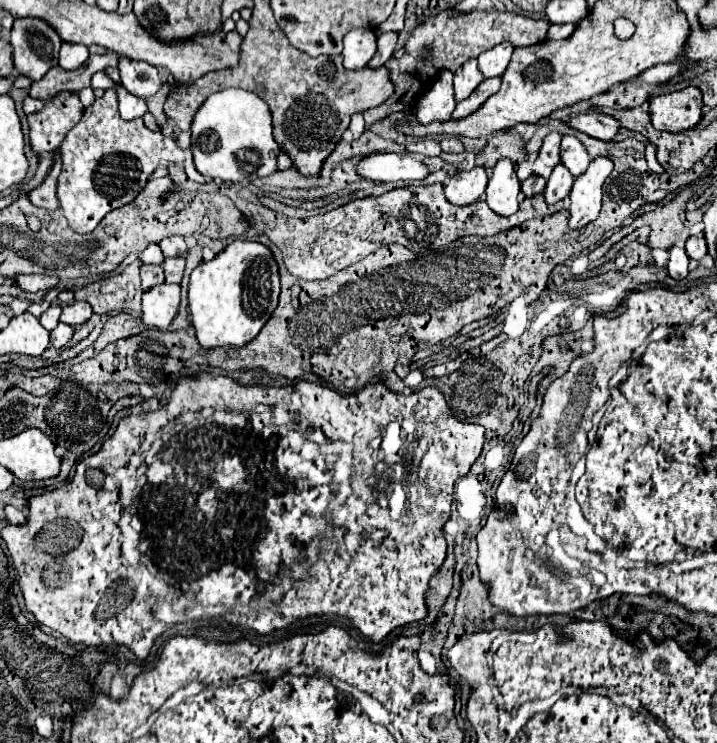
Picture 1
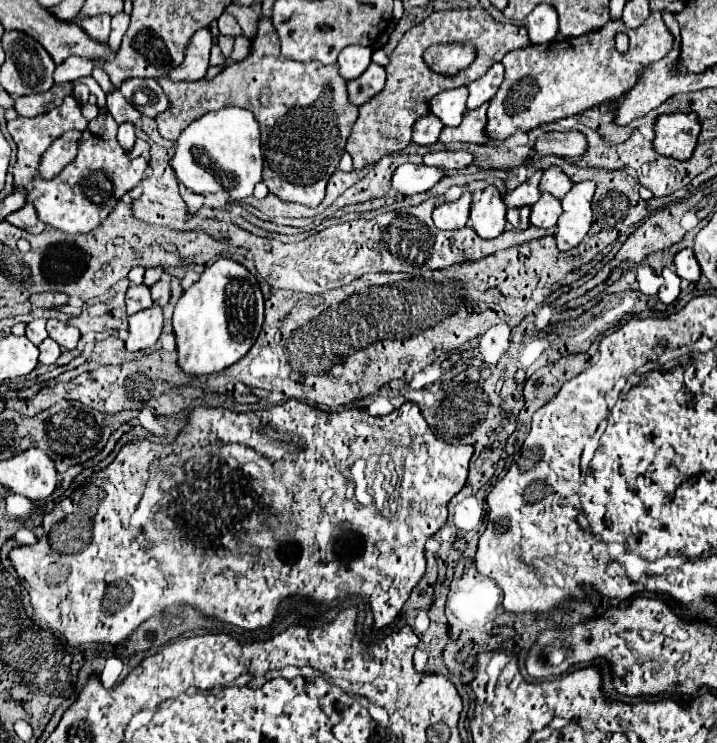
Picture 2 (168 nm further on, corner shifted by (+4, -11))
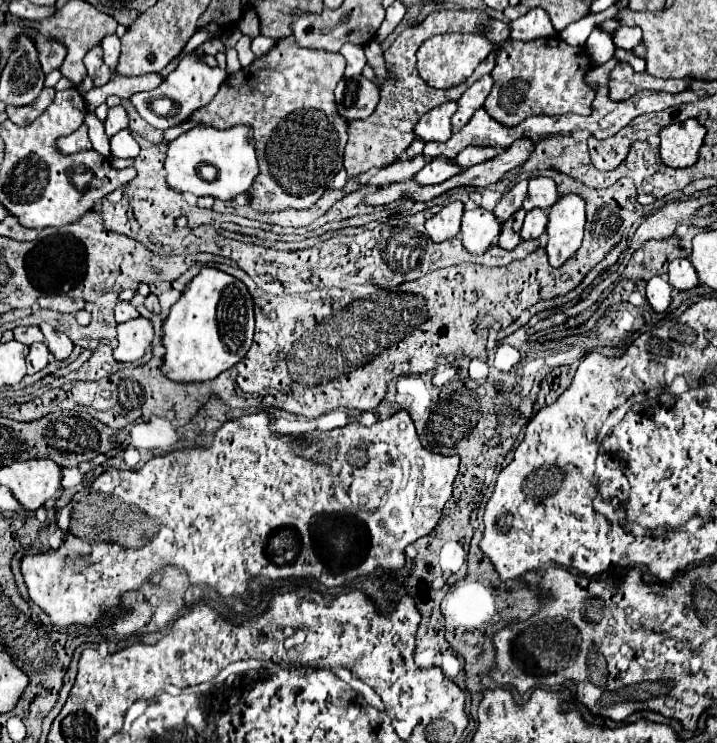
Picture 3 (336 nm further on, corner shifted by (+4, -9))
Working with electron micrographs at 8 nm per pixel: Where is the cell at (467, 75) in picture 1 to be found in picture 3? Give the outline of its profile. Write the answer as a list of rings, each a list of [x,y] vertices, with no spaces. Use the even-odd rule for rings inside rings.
[[[448,101],[442,103],[440,107],[428,111],[414,127],[416,139],[430,143],[430,141],[448,141],[452,135],[452,125],[450,119],[456,113],[456,103]]]

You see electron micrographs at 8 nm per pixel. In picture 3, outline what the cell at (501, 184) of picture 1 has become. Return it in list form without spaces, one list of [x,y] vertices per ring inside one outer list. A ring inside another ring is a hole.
[[[466,209],[462,215],[462,245],[472,255],[484,253],[492,247],[500,235],[500,223],[486,209]]]

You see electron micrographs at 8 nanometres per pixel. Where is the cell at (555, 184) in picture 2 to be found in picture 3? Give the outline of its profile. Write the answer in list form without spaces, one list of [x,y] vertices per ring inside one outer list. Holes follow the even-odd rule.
[[[534,177],[528,181],[528,197],[524,199],[522,209],[532,211],[532,209],[550,209],[558,201],[556,195],[556,183],[546,177]]]

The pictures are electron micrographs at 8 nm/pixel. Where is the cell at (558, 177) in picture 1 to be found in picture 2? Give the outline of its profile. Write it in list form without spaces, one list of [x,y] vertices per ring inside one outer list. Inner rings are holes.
[[[542,193],[540,201],[532,205],[530,223],[546,229],[546,227],[554,227],[558,217],[560,217],[560,201],[554,195]]]

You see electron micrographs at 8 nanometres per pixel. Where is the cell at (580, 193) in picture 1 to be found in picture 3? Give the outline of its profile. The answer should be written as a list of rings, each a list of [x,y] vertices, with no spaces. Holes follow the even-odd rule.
[[[566,195],[552,205],[548,211],[548,263],[552,267],[562,267],[578,249],[584,235],[584,199],[578,195]]]

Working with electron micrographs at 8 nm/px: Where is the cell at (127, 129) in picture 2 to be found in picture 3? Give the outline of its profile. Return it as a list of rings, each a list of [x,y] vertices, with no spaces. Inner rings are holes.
[[[122,129],[120,133],[116,133],[110,141],[110,147],[112,147],[112,155],[122,159],[136,159],[140,153],[140,145],[134,141],[128,129]]]

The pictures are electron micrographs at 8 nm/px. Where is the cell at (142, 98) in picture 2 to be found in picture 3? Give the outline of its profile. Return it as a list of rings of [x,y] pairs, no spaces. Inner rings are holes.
[[[218,37],[208,39],[206,43],[202,43],[202,45],[200,45],[198,49],[194,49],[192,53],[186,53],[186,55],[182,57],[182,61],[178,63],[178,67],[176,67],[156,89],[132,95],[130,101],[134,103],[134,107],[136,107],[136,111],[140,113],[140,117],[146,119],[146,121],[148,121],[150,125],[154,125],[156,129],[162,129],[162,131],[164,131],[164,129],[168,129],[168,127],[180,125],[180,123],[186,121],[196,109],[208,105],[208,103],[214,99],[216,91],[220,89],[220,85],[226,81],[228,75],[226,75],[226,71],[220,69],[220,67],[208,67],[208,65],[202,61],[202,55],[204,55],[204,53],[206,53],[206,55],[216,55],[216,53],[220,53],[220,51],[224,51],[224,43],[222,43]],[[158,99],[170,99],[170,103],[174,103],[174,113],[168,113],[168,117],[156,115],[154,109],[152,109],[152,103],[158,101]]]

